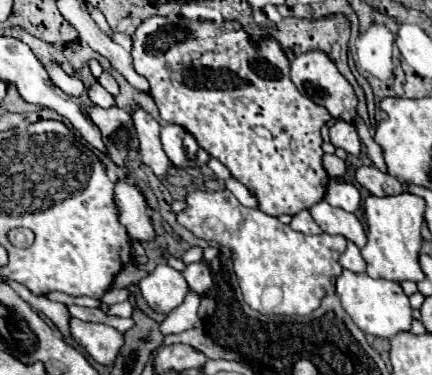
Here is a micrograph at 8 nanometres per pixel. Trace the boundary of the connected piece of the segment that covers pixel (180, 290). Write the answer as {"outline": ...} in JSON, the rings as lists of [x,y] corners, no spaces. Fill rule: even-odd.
{"outline":[[[159,264],[147,278],[139,282],[139,288],[145,302],[155,312],[163,312],[163,314],[175,310],[189,292],[183,274],[167,264]]]}

